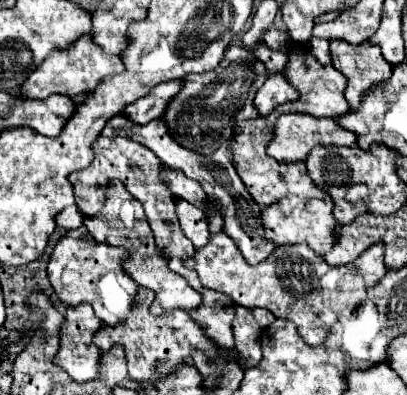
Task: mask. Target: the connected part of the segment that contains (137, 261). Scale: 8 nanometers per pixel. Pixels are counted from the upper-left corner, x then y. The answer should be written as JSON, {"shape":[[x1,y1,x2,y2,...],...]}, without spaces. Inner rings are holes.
{"shape":[[116,180,116,182,108,184,106,204,104,204,102,212,98,212,96,216,86,216,84,226,88,228,88,232,92,234,92,238,96,242,106,242,110,246,122,246,128,250,130,256,124,260,124,272,128,272,128,276,132,276,132,280,136,284,146,286,156,294,154,304,150,306,150,312,154,316,172,312,178,308,180,310,196,310,202,304,202,296,196,290,192,290,182,276,168,270,166,260,162,256,158,256,156,242,152,236,150,224,146,220,146,214,142,210,142,204,134,196,130,196,130,192,124,188,122,182],[158,304,160,304,162,312,158,312]]}

